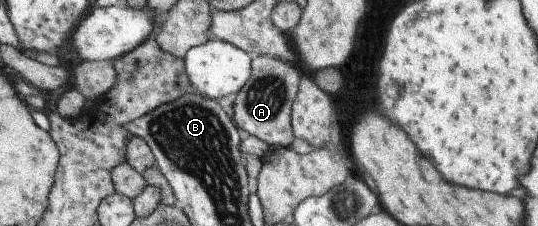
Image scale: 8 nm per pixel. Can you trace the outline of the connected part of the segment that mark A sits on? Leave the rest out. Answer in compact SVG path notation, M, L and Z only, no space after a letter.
M254 56L252 76L234 99L233 118L238 127L269 145L279 145L285 149L291 147L296 137L292 126L292 109L299 93L301 78L301 73L285 60L271 56Z

